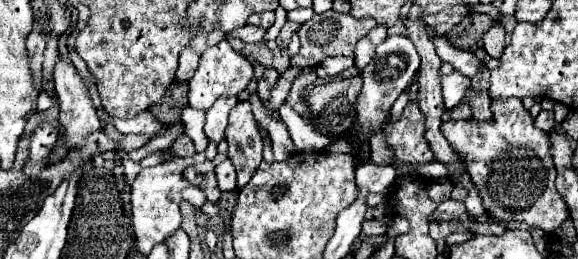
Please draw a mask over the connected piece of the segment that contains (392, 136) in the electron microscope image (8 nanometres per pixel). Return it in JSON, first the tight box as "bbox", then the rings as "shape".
{"bbox":[384,103,434,165],"shape":[[[410,103],[400,121],[388,121],[384,135],[394,149],[398,161],[424,165],[434,161],[434,155],[424,139],[424,115],[416,103]]]}

